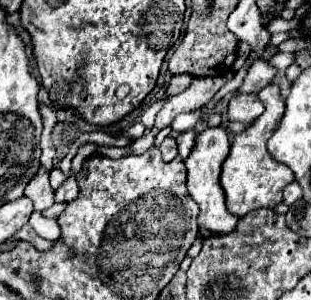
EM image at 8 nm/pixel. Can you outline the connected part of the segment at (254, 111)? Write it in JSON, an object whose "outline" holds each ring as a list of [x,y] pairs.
{"outline":[[[235,94],[229,102],[229,108],[227,108],[227,118],[237,120],[241,124],[251,124],[261,114],[263,114],[263,104],[257,98],[257,94],[253,94],[253,96]]]}

